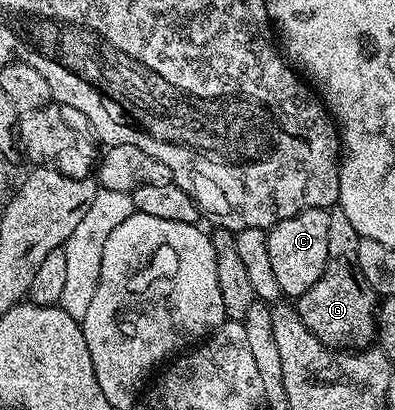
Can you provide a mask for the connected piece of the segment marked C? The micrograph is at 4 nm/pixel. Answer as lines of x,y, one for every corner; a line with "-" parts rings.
325,207
304,209
266,231
268,258
283,296
296,301
304,293
308,293
308,289
312,289
316,281
320,281
320,273
324,273
324,265
328,261
329,220
330,211

